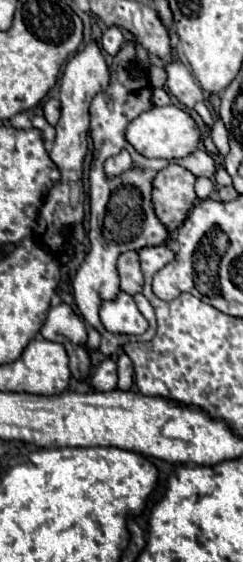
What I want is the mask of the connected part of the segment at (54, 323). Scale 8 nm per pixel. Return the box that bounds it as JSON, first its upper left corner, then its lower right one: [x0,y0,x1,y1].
[41,303,87,349]

